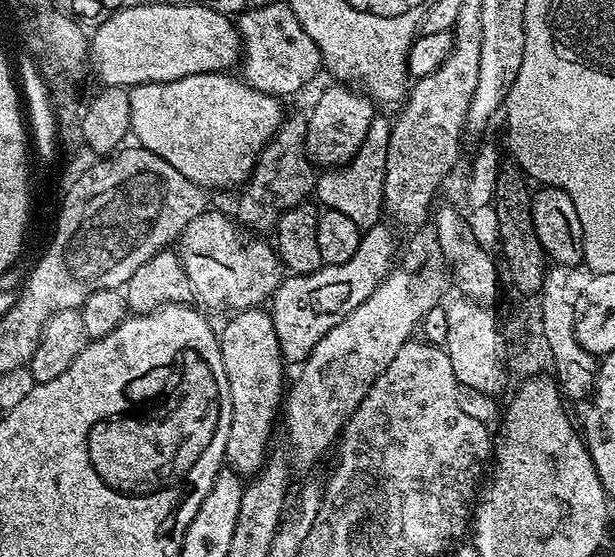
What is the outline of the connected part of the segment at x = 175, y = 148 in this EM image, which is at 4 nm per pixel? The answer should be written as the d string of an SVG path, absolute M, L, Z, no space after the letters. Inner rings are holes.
M222 72L194 74L178 78L174 82L150 82L135 85L129 91L130 132L135 143L141 148L158 154L164 163L174 166L178 174L186 174L190 182L199 188L236 188L252 175L252 168L260 157L260 152L272 140L286 119L286 111L277 97L254 90L243 79Z

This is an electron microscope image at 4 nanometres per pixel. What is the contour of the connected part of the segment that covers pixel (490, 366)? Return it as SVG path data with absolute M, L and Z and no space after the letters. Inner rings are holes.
M457 299L444 316L442 341L450 358L450 366L454 366L457 385L465 384L470 386L470 390L478 390L493 398L499 397L510 375L509 361L504 361L504 336L500 333L500 324L488 309L491 307L475 300Z

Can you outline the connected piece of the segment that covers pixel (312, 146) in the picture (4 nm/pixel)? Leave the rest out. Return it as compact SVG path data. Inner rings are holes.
M340 82L333 83L333 85L333 88L326 89L317 98L316 105L312 108L312 113L307 113L306 116L308 129L304 135L304 147L307 151L308 159L316 166L339 166L347 164L349 160L356 157L356 151L362 146L362 142L372 125L374 115L373 101L369 100L365 93L357 90L355 87L345 86Z

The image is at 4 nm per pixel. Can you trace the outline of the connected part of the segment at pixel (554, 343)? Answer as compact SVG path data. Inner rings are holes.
M551 265L546 271L543 286L538 293L538 303L542 310L541 324L548 344L548 353L554 364L555 377L561 386L563 395L569 400L585 399L586 392L591 393L595 387L596 362L592 352L586 351L578 342L576 336L576 319L574 306L577 304L577 295L584 285L580 270L564 265Z

